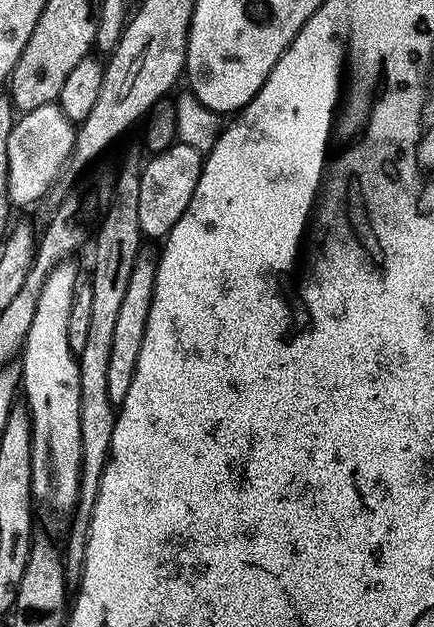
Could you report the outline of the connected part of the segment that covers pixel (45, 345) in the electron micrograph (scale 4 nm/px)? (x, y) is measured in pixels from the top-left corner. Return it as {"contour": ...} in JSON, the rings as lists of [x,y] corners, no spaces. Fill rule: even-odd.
{"contour":[[[63,262],[51,269],[36,302],[36,314],[32,314],[32,326],[28,326],[26,343],[20,351],[21,391],[26,391],[24,403],[30,411],[32,426],[32,480],[30,494],[35,501],[47,504],[54,512],[73,513],[78,502],[80,470],[82,469],[82,443],[80,442],[80,374],[78,358],[68,346],[68,314],[72,310],[74,289],[80,283],[73,263]]]}

